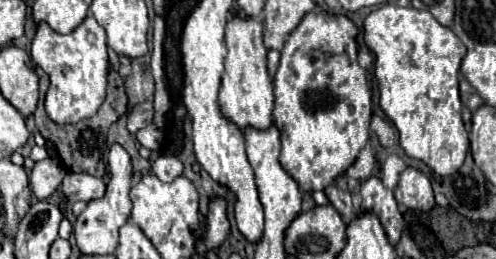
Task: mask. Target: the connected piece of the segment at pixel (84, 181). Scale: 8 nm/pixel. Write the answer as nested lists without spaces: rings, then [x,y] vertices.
[[[67,173],[61,183],[61,191],[69,199],[69,203],[101,199],[105,195],[105,189],[107,189],[105,181],[89,173]]]

